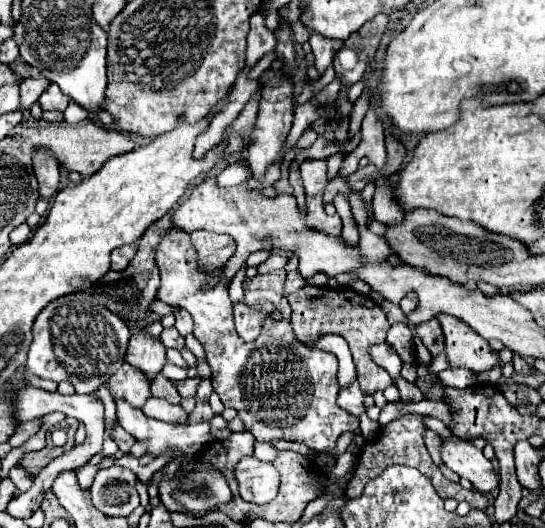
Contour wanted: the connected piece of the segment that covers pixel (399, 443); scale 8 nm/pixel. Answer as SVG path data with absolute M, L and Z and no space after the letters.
M405 415L401 419L395 419L391 421L387 427L383 427L381 431L381 437L375 441L375 443L367 443L359 455L359 463L357 463L357 469L355 469L355 475L351 479L351 483L347 485L347 497L349 499L355 499L363 493L365 485L375 479L377 475L381 475L381 471L385 471L389 465L407 465L407 467L415 467L419 469L425 477L429 477L429 481L433 483L437 495L441 499L457 499L457 501L467 501L471 505L471 509L479 509L479 511L485 511L489 507L489 501L483 493L479 493L477 489L463 489L459 483L453 483L449 479L443 477L443 473L439 471L439 467L431 461L431 455L423 443L423 431L425 431L425 425L423 425L423 417L419 415Z

